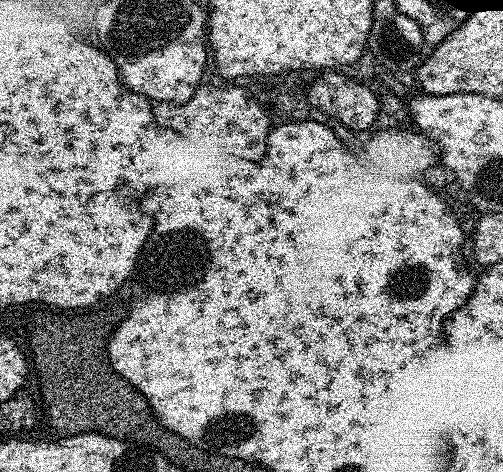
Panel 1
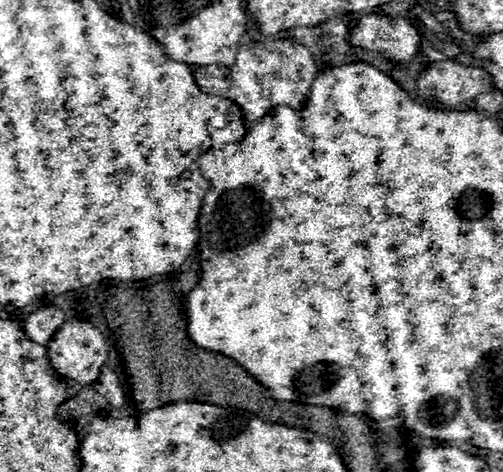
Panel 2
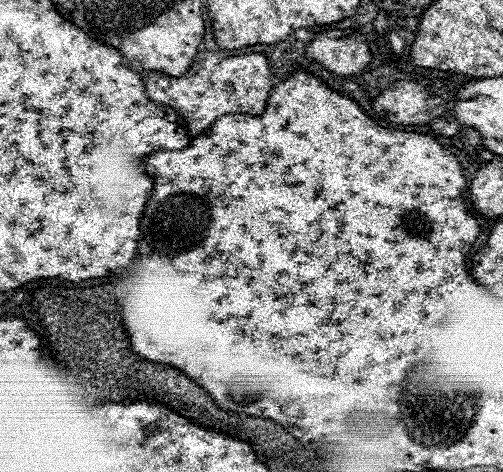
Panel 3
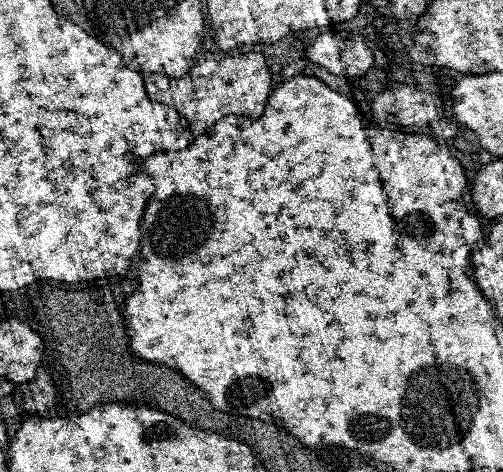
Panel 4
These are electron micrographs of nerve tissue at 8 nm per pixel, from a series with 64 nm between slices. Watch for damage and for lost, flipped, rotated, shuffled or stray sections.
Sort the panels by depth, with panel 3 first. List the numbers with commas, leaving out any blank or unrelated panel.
3, 4, 2, 1

